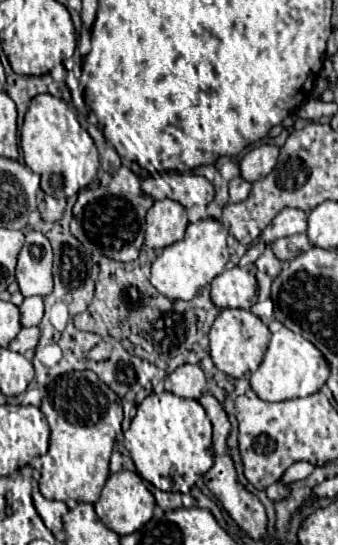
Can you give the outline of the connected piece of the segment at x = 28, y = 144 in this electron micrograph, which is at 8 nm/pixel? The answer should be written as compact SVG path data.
M38 94L28 112L26 112L26 118L24 118L24 124L22 124L22 132L20 132L20 146L22 146L22 154L24 154L24 160L26 160L26 166L40 174L42 176L42 182L40 182L40 188L46 192L46 194L52 194L56 198L62 198L62 196L72 196L76 194L80 188L86 188L94 178L96 178L96 172L98 172L98 150L90 138L90 134L78 124L76 120L76 114L72 112L72 107L68 103L64 102L62 98L56 98L52 94Z

